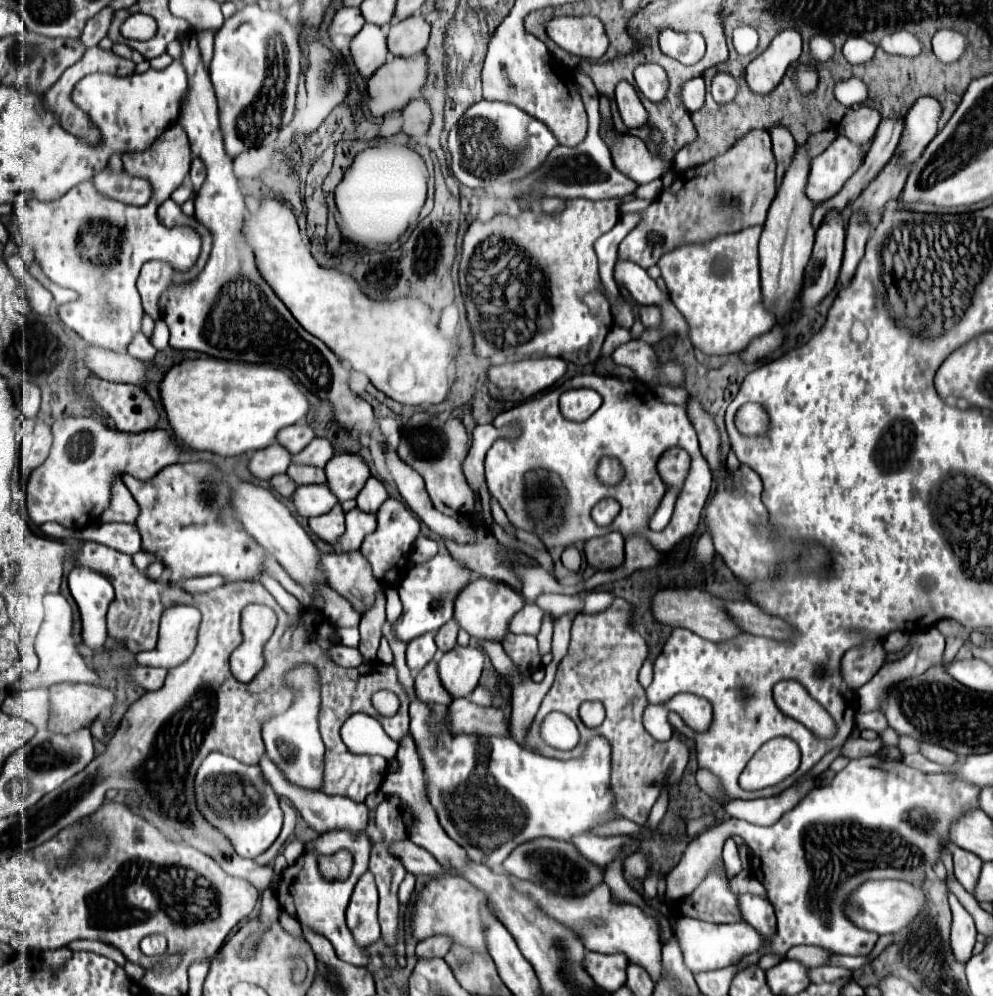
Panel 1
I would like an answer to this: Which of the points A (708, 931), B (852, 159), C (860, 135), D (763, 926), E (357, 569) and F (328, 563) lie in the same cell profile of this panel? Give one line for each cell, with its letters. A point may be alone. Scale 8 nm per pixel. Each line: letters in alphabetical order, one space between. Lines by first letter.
A
B
C
D
E F

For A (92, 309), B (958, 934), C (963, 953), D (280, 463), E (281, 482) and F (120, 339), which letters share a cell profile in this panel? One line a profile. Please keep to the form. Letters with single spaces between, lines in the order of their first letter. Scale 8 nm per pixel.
A F
B C
D
E

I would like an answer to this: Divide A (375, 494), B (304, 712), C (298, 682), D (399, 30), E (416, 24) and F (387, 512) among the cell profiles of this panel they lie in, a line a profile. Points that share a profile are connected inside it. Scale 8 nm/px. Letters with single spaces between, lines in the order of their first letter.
A
B C
D E
F

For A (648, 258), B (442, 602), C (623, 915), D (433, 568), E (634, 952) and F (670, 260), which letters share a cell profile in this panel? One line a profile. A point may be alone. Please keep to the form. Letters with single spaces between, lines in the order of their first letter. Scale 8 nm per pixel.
A
B D
C E
F

